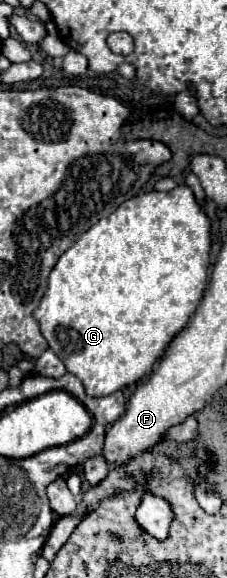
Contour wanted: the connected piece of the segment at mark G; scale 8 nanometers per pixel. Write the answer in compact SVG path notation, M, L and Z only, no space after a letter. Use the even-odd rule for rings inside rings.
M177 185L173 191L169 193L159 193L159 191L151 191L151 193L143 193L137 197L127 199L125 203L121 203L117 207L115 213L111 213L107 219L101 219L99 223L95 223L91 229L87 229L75 243L73 247L69 247L59 261L55 263L55 267L51 269L49 281L47 281L47 291L41 297L37 309L33 311L35 321L41 327L41 333L47 337L49 347L53 349L53 353L57 353L57 357L61 357L63 365L67 367L69 373L73 373L75 377L81 379L85 393L91 397L105 397L111 395L127 385L137 383L141 377L145 377L147 373L151 373L153 363L163 355L165 347L169 345L169 341L185 327L189 315L195 311L195 307L199 305L205 285L207 285L207 271L209 271L209 249L211 249L211 235L209 235L209 219L203 213L203 209L199 207L199 203L195 201L193 191L187 185Z

